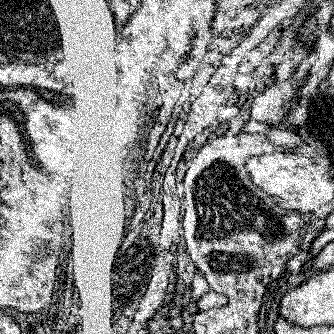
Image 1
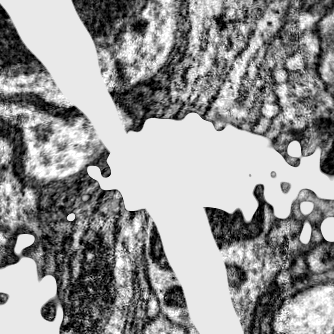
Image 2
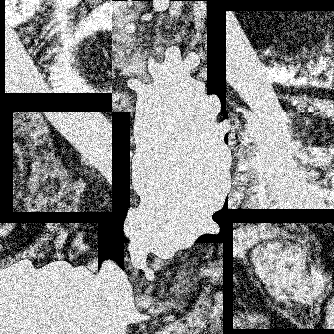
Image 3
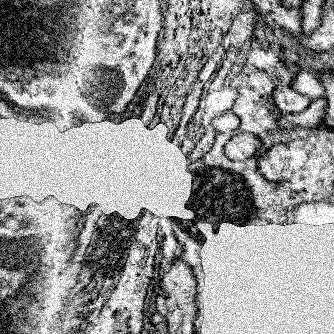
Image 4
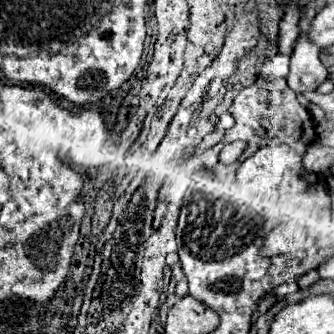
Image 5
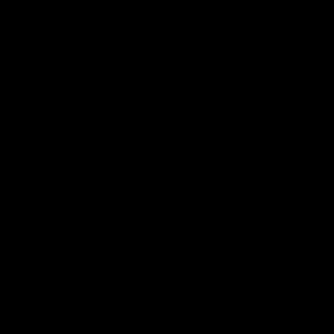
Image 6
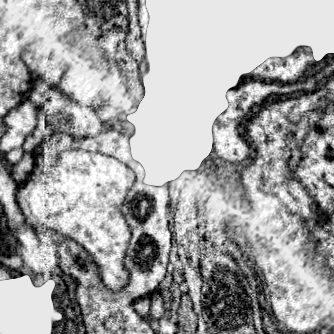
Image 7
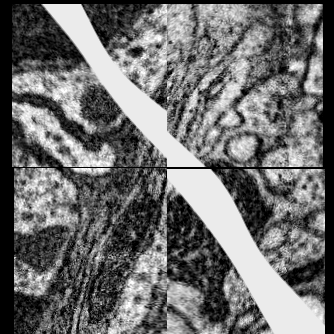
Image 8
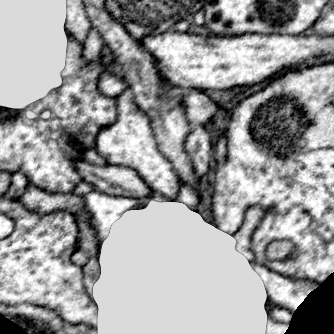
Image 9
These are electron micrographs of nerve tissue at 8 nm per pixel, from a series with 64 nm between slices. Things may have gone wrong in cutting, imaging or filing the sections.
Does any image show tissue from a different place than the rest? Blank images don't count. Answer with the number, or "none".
9

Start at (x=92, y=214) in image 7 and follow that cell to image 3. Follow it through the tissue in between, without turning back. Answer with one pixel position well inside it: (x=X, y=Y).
(x=287, y=271)

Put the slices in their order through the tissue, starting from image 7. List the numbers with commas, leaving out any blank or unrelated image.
7, 3, 1, 2, 5, 8, 4

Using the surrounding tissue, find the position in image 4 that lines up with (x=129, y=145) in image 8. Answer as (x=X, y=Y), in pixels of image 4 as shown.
(x=133, y=112)

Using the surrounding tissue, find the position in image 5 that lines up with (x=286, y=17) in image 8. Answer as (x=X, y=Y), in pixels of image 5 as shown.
(x=268, y=15)

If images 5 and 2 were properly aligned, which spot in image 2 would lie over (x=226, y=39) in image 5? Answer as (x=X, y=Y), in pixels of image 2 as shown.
(x=254, y=27)

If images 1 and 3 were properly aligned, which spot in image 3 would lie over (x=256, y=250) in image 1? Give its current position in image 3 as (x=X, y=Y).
(x=12, y=235)

